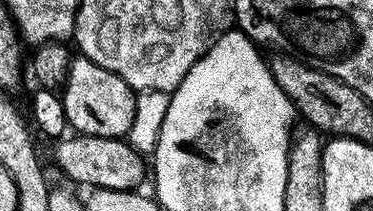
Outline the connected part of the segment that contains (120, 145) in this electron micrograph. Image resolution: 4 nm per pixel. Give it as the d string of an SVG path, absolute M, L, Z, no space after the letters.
M71 135L63 138L53 145L54 160L58 163L60 171L64 172L71 185L83 184L86 190L112 190L113 192L133 192L141 189L141 184L148 180L148 160L143 153L130 147L126 140L113 140L112 138L92 138L91 136Z

